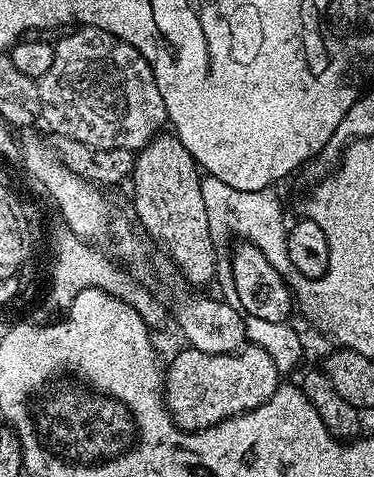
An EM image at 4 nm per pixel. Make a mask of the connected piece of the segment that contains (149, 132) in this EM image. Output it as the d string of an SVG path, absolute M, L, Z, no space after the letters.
M91 25L78 27L70 32L74 31L75 33L70 33L67 37L62 37L59 41L56 41L54 54L52 55L52 67L48 67L48 75L37 78L40 107L42 108L41 120L43 122L46 121L47 127L52 131L51 134L67 137L68 139L76 139L76 143L88 143L92 147L100 147L101 149L128 149L137 151L144 148L155 135L163 132L164 126L168 121L164 99L160 95L160 87L156 83L152 67L144 59L144 55L140 55L140 51L136 51L136 47L124 43L124 39L120 39L108 31L97 29Z

